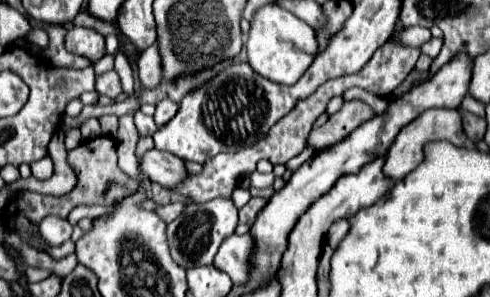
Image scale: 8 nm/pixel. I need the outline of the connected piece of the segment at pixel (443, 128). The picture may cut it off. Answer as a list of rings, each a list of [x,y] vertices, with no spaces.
[[[432,109],[432,111],[424,111],[420,117],[416,117],[412,123],[408,123],[398,137],[394,139],[388,155],[386,155],[386,165],[384,165],[384,173],[386,177],[400,181],[402,177],[406,177],[412,169],[416,169],[422,161],[424,161],[424,145],[430,141],[450,141],[458,147],[466,147],[468,139],[466,133],[462,129],[462,117],[458,113],[458,109]]]

